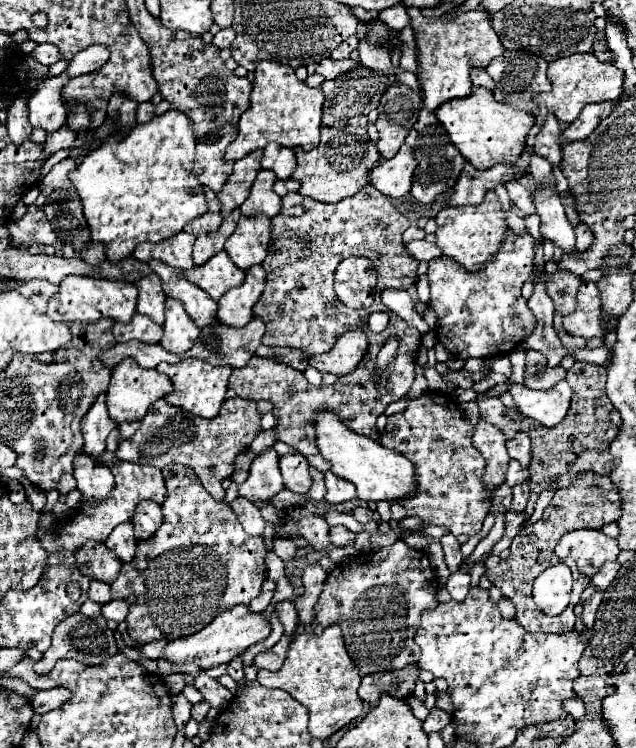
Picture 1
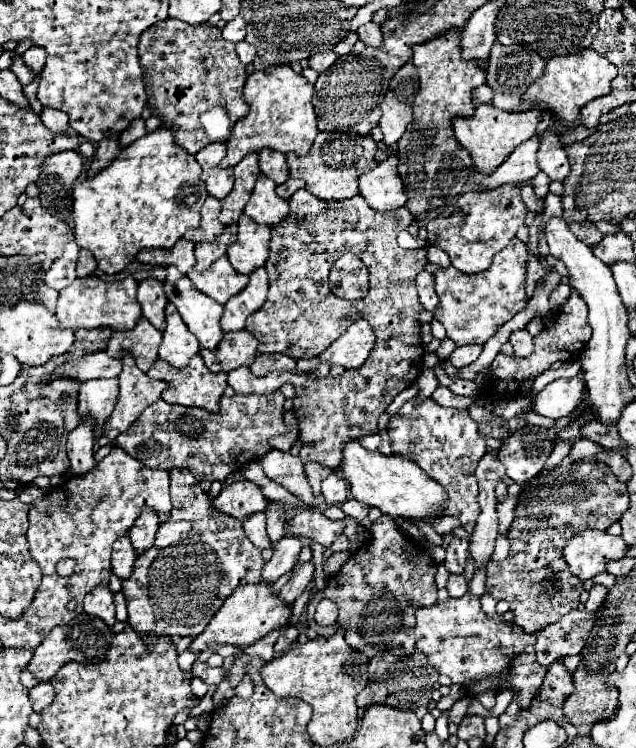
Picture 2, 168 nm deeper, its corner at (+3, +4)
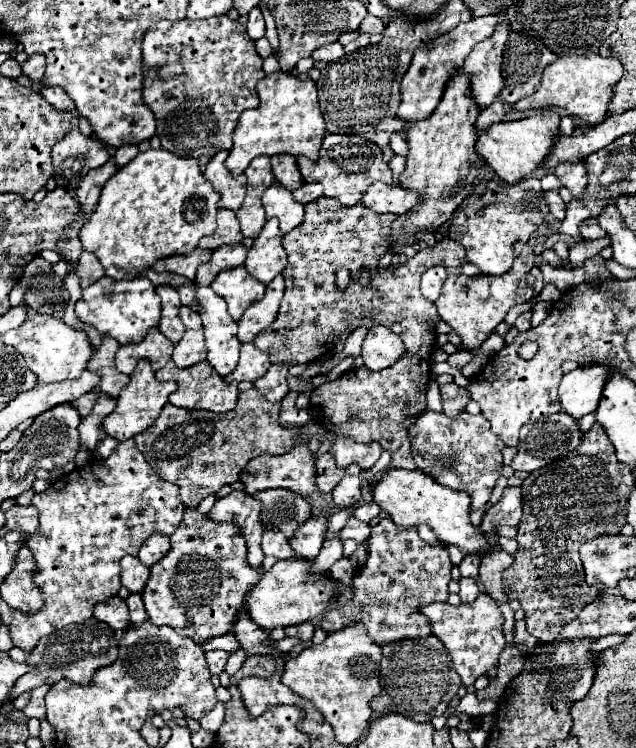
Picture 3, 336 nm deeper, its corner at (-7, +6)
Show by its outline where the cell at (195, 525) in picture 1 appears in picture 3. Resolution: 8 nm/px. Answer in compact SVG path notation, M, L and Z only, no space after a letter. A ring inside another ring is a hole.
M188 508L170 542L170 552L152 566L142 594L150 622L156 626L172 626L180 636L192 638L196 644L230 634L244 596L264 574L264 570L252 570L248 566L244 536L236 526L212 522L198 510Z

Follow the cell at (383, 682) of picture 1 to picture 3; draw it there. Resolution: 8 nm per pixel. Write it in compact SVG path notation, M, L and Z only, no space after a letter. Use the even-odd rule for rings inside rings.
M434 634L384 644L382 654L384 654L380 664L382 694L370 702L376 716L398 712L414 722L430 722L434 716L446 712L450 700L462 686L462 680L452 666L446 646Z

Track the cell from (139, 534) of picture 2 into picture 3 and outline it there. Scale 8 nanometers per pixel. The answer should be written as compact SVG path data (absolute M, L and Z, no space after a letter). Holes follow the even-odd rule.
M156 534L152 538L148 538L148 542L144 542L144 546L140 548L140 562L144 566L154 566L156 562L160 562L170 550L170 538L164 538L162 534Z

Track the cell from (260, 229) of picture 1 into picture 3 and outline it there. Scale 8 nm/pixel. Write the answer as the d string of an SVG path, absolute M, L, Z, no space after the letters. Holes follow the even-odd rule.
M276 218L268 220L258 238L248 250L244 268L262 284L270 284L286 268L286 252L282 248L282 232Z

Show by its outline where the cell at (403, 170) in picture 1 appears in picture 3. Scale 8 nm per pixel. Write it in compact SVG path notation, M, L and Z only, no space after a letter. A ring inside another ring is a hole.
M374 182L362 198L362 204L374 212L390 212L390 214L406 214L416 206L418 198L410 190L402 186L388 186L384 182Z

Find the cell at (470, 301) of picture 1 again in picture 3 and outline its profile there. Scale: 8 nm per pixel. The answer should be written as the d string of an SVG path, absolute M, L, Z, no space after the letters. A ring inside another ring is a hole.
M524 244L520 258L516 258L512 270L504 276L476 276L476 278L468 278L464 274L448 276L448 280L442 286L440 298L436 300L436 306L440 318L446 324L450 324L454 332L462 338L464 348L468 350L478 348L490 336L490 332L494 332L494 328L504 320L504 316L512 306L524 304L534 298L534 290L530 284L526 288L516 286L518 280L528 278L528 272L534 268L534 258L536 256L532 252L532 246Z

